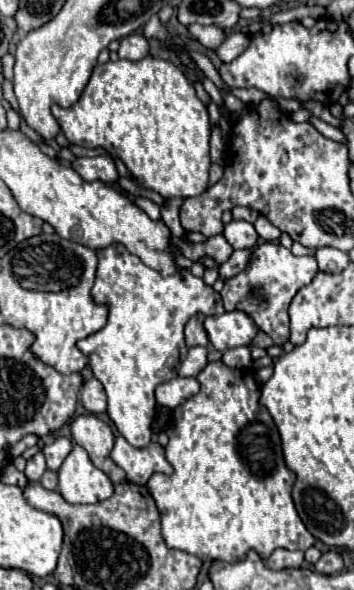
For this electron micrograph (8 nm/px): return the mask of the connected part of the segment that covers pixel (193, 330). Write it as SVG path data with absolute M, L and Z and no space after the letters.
M194 315L190 317L190 321L186 323L186 329L184 329L184 337L186 337L186 345L188 347L196 347L196 345L208 345L208 335L204 331L204 325L202 325L204 317L202 315Z

